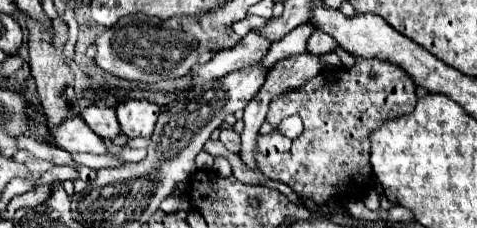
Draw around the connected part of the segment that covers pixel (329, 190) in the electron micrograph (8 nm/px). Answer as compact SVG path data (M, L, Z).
M357 59L357 65L349 71L341 67L327 69L315 79L311 79L311 83L307 83L305 87L273 99L267 113L267 121L271 125L279 125L281 119L289 115L299 115L305 127L297 139L287 139L279 131L273 131L269 135L257 135L257 145L255 145L257 167L269 179L289 185L299 197L309 197L317 205L325 205L329 199L337 199L337 197L363 199L365 191L369 189L369 175L371 175L369 135L375 129L379 129L385 121L411 113L411 101L413 103L417 101L415 83L411 83L409 75L397 69L397 65L379 59Z

